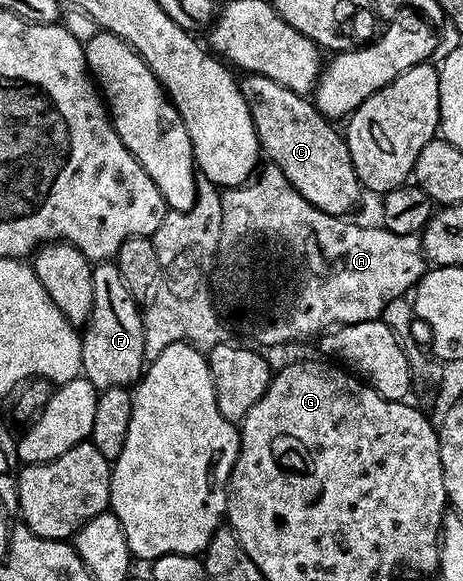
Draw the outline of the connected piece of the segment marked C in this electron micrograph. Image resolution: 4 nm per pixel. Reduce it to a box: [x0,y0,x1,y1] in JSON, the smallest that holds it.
[240,73,363,216]

